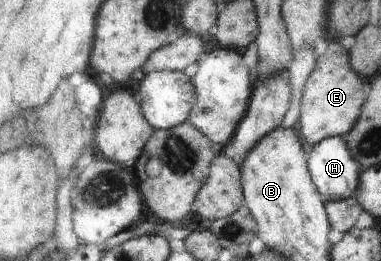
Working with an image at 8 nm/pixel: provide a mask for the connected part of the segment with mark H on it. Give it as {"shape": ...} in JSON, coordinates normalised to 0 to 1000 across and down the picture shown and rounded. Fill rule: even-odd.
{"shape":[[[879,521],[829,552],[811,613],[827,705],[850,755],[869,766],[937,755],[955,651],[932,613],[908,525]]]}

